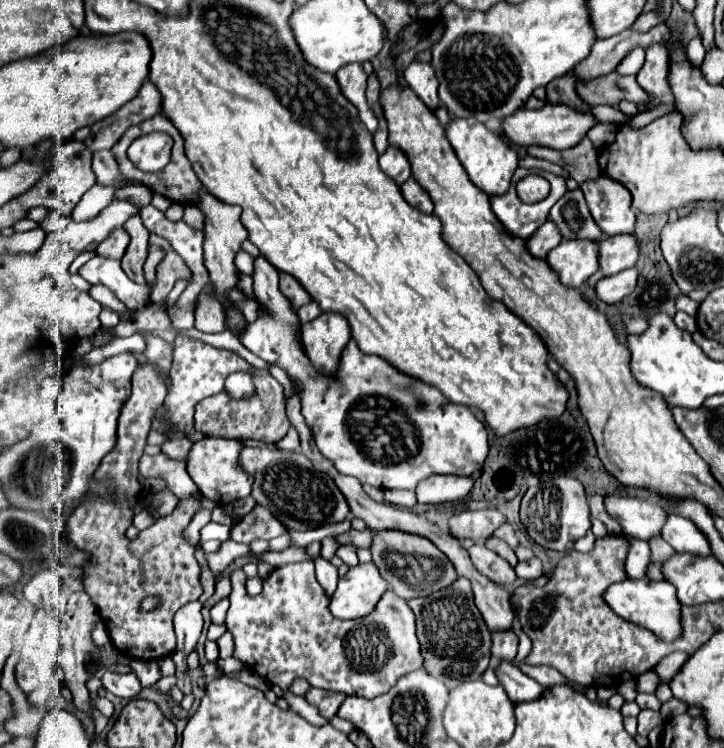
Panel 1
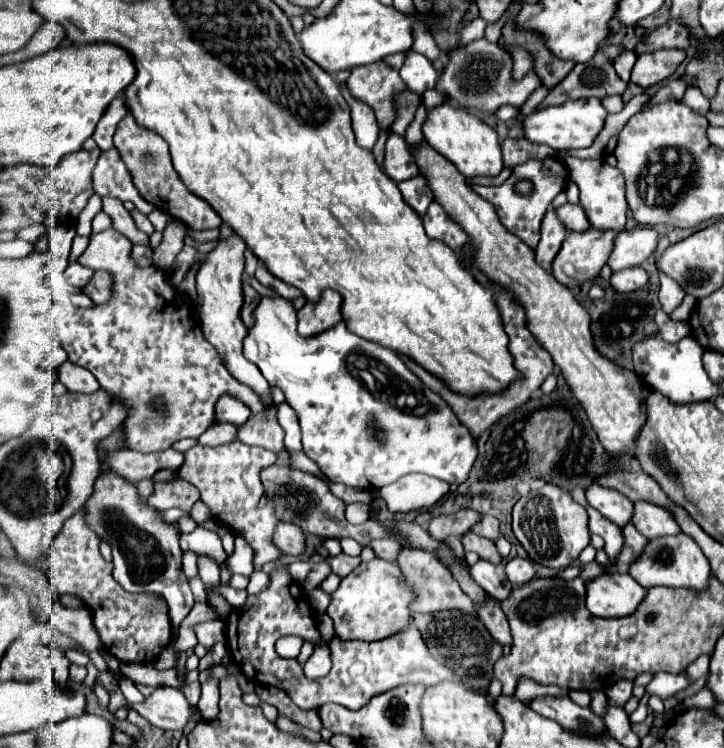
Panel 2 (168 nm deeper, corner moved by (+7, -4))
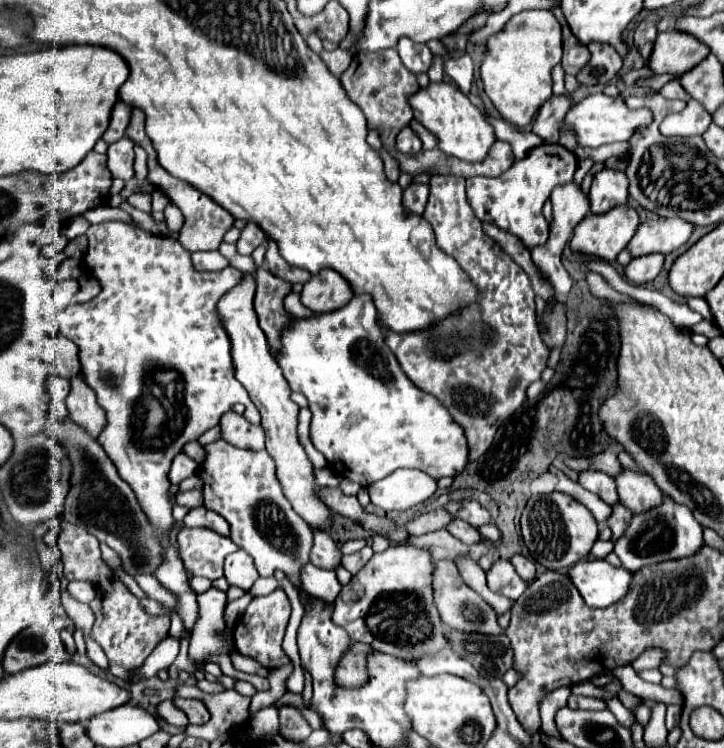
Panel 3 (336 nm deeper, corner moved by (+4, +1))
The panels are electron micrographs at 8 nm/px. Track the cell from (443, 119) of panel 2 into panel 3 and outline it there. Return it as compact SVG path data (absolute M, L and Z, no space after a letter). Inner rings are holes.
M440 82L430 84L428 88L420 88L412 98L410 106L414 110L414 118L438 138L438 148L444 154L454 156L462 162L482 162L488 156L488 150L496 142L496 134L492 124L486 120L484 112L474 106L468 96L464 96L456 86Z

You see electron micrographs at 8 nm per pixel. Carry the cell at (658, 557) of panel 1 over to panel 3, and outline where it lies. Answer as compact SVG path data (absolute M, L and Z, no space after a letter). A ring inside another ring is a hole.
M620 502L618 504L614 504L612 506L612 516L608 518L608 526L610 526L610 530L612 530L612 542L616 540L616 538L620 538L620 534L624 534L624 530L628 528L628 522L632 520L632 512L626 508L626 506L622 506Z

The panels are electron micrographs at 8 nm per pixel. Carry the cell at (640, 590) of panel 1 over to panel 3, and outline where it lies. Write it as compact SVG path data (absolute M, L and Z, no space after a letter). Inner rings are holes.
M582 560L582 562L574 564L568 574L570 574L572 582L576 584L576 588L580 590L584 602L590 608L608 608L608 606L616 604L620 598L624 598L628 594L630 582L632 582L632 572L628 572L624 568L614 568L604 560L592 560L592 562Z

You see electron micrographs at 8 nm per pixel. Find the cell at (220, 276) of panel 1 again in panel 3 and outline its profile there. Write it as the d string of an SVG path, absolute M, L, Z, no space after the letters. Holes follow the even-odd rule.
M244 274L244 278L224 294L216 306L220 324L224 326L224 332L228 334L228 340L232 342L232 364L236 370L236 380L244 384L248 390L252 402L262 414L262 428L266 432L266 452L274 458L276 462L276 478L280 480L286 498L292 502L294 510L312 526L312 528L322 528L322 524L332 516L330 510L318 500L316 496L316 482L312 474L312 462L308 460L304 448L298 442L296 434L296 416L298 416L298 406L290 400L290 388L288 382L282 376L280 366L268 352L268 340L264 332L258 326L258 318L252 306L254 300L254 290L256 282L252 274Z

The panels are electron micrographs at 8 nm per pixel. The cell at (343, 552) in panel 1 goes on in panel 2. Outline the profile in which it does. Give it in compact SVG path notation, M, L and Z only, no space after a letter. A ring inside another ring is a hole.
M341 553L337 557L329 557L329 563L331 563L331 569L335 575L347 577L361 563L361 557L351 557L351 555Z

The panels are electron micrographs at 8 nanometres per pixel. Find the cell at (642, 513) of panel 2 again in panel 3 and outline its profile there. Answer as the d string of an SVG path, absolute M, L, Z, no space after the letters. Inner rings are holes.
M624 470L616 476L620 502L632 510L632 514L648 512L662 502L662 490L654 484L648 474Z

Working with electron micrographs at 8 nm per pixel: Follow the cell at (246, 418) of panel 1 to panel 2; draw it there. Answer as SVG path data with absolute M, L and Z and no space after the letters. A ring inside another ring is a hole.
M263 411L261 415L249 417L245 425L239 427L239 441L255 447L269 449L273 453L283 447L283 429L277 423L277 411Z

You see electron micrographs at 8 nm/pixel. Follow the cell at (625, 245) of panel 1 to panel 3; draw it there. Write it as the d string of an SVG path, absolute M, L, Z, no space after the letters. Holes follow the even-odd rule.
M654 218L640 222L636 234L628 242L626 250L632 258L646 256L652 252L668 254L680 248L692 234L694 226L690 222L682 222L680 218Z

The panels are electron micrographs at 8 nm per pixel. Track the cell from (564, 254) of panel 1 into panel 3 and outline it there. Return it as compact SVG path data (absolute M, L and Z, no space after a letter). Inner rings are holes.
M628 204L606 214L588 214L574 228L570 250L612 262L626 248L632 234L636 232L636 226L638 214Z

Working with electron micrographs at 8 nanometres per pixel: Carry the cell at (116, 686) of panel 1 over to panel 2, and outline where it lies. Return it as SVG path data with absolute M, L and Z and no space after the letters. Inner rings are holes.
M159 687L145 703L137 705L137 711L159 729L183 729L195 715L193 705L187 703L185 695L177 689Z

